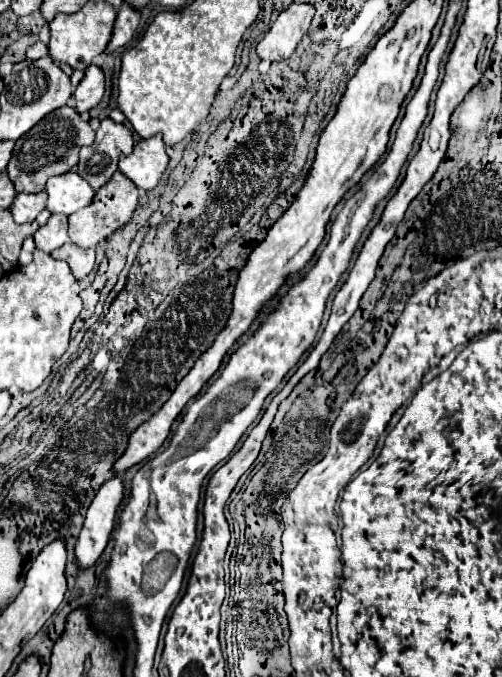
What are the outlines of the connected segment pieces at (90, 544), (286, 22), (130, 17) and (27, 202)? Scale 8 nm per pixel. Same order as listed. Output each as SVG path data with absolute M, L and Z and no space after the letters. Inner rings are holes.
M116 473L96 493L94 501L88 507L84 527L76 543L76 559L80 567L94 565L102 551L106 549L110 535L116 527L118 509L124 501L124 495L126 495L124 473Z
M292 3L288 9L284 9L268 29L264 39L258 43L258 57L266 61L290 59L298 43L308 35L314 11L316 9L312 5L300 3Z
M124 3L118 11L118 17L114 23L114 39L110 41L110 49L106 49L106 53L126 45L132 39L138 23L140 23L140 11L130 7L130 3Z
M46 191L34 193L34 195L20 193L20 195L16 195L14 205L10 207L10 213L14 215L14 221L28 223L28 221L34 221L46 209L46 201L48 201Z

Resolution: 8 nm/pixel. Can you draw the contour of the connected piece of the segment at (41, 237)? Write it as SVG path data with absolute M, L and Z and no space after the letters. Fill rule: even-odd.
M52 215L44 227L34 233L36 247L44 253L52 253L60 245L68 241L68 217L66 215Z

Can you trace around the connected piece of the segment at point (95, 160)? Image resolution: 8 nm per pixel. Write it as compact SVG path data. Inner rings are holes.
M110 117L102 119L96 131L96 141L80 149L78 173L94 187L104 187L118 171L118 159L128 155L134 147L132 131L124 123L116 123Z

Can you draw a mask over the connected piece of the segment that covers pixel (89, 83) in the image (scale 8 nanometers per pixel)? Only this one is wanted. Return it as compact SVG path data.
M90 65L86 69L84 79L80 81L80 85L74 91L74 97L72 97L74 109L78 109L86 117L88 111L102 101L104 91L106 91L104 71L98 65Z

